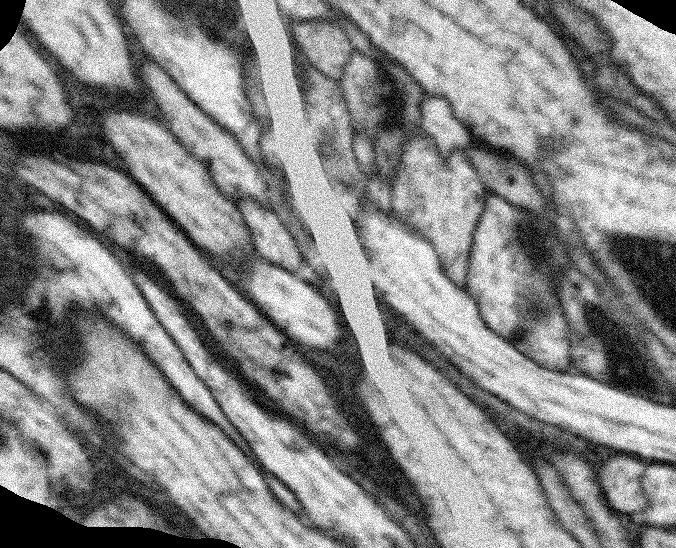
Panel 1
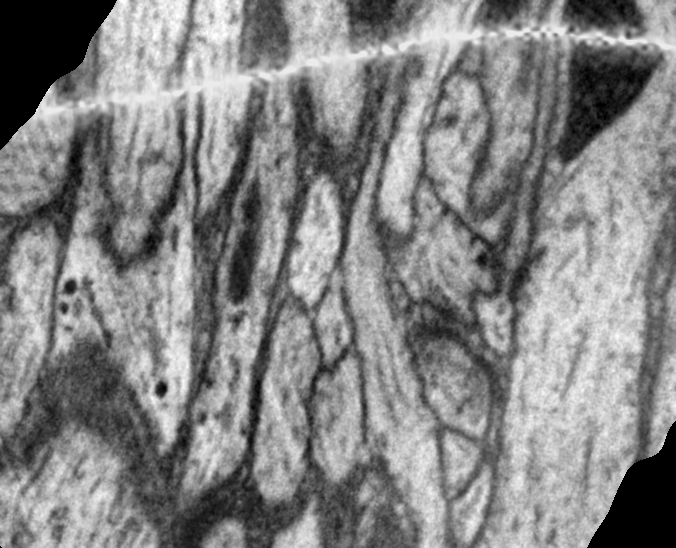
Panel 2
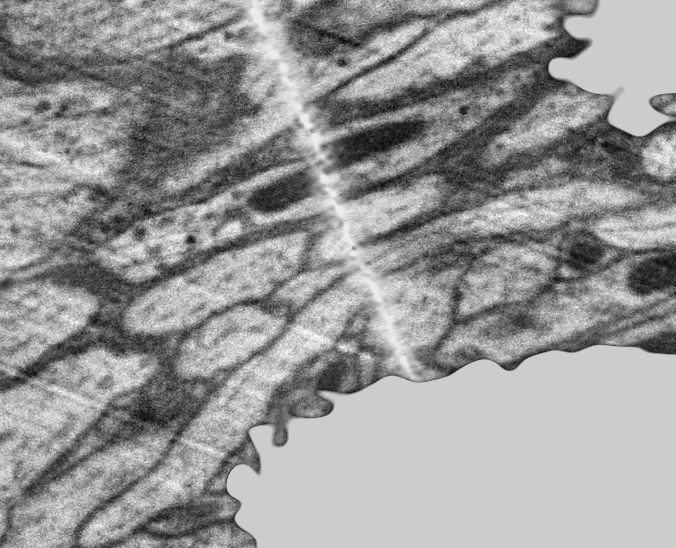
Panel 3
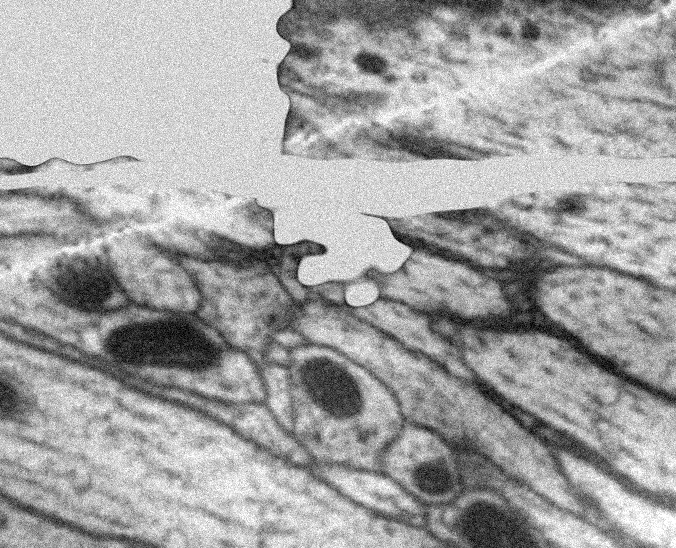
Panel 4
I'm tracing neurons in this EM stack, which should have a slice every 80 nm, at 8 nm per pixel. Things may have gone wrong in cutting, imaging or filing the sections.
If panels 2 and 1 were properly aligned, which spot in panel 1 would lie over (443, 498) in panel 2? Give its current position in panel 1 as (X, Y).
(295, 31)

